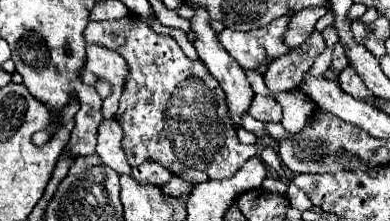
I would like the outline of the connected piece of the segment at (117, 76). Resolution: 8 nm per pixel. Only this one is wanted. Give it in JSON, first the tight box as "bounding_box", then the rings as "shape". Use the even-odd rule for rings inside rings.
{"bounding_box":[86,45,128,119],"shape":[[[88,45],[86,47],[86,69],[92,71],[98,79],[104,79],[112,87],[112,95],[104,99],[102,115],[106,119],[112,119],[118,111],[118,99],[124,91],[126,79],[128,79],[128,63],[114,51],[108,51],[104,47]]]}

